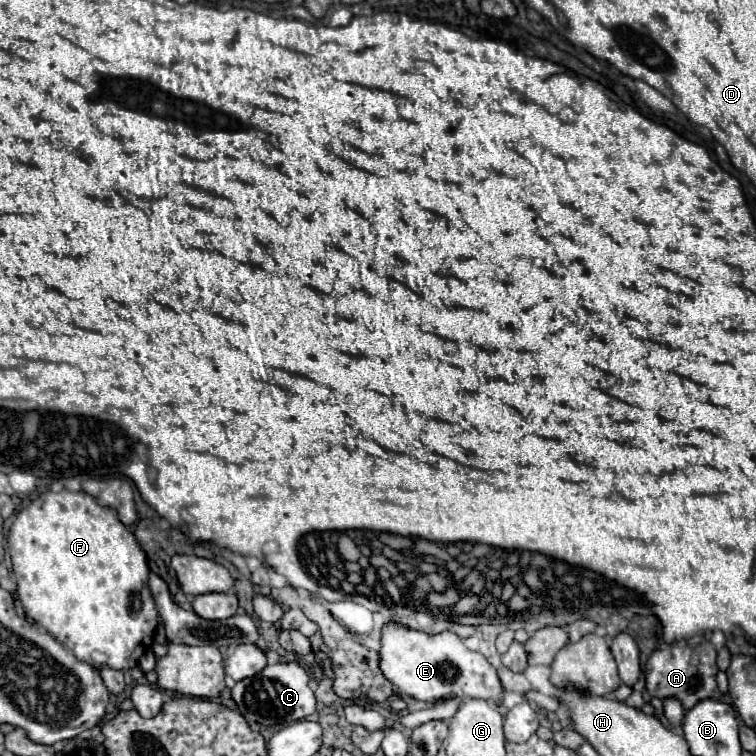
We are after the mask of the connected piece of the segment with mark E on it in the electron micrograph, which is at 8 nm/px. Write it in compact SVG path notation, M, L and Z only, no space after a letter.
M389 623L383 627L379 657L381 671L395 685L395 689L417 701L433 703L449 697L473 697L493 701L495 705L503 703L503 687L495 667L481 653L467 649L463 639L451 631L429 635L411 631L399 623Z

